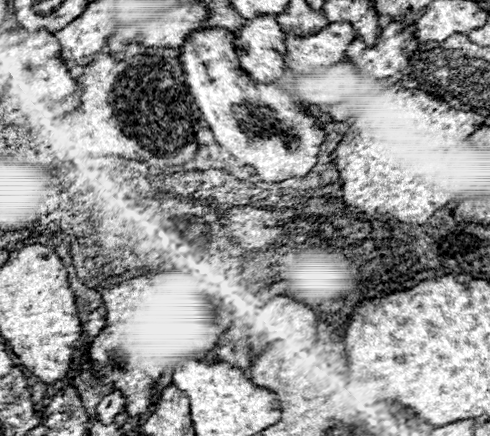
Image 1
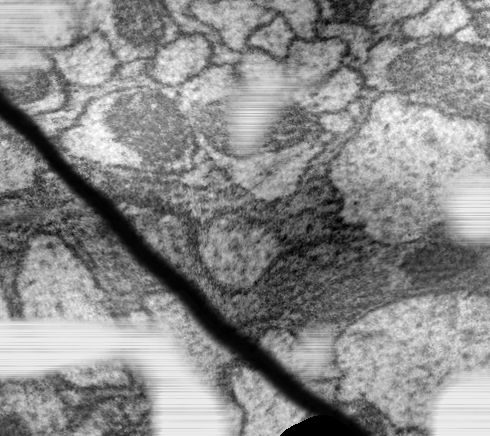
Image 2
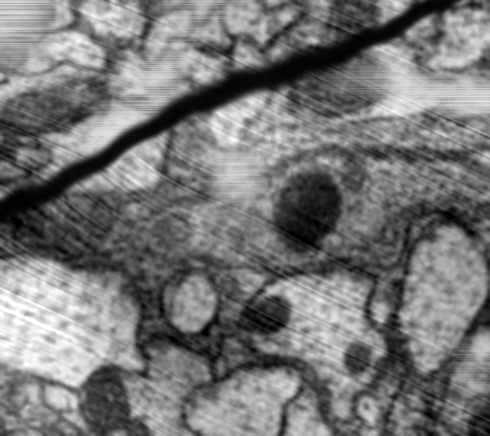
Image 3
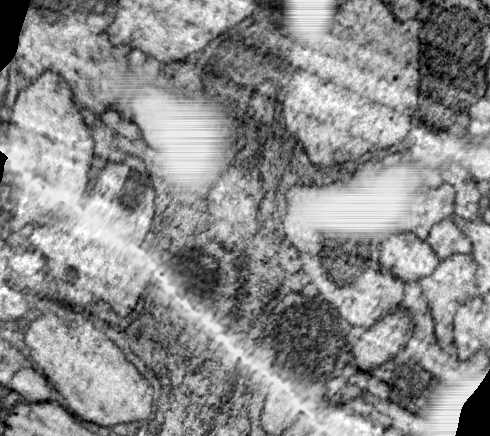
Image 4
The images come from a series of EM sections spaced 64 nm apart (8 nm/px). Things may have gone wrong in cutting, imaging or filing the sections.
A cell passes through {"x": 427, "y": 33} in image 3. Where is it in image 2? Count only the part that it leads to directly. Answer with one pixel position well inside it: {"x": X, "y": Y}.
{"x": 86, "y": 63}

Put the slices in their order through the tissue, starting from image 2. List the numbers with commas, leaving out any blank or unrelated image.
2, 4, 1, 3

